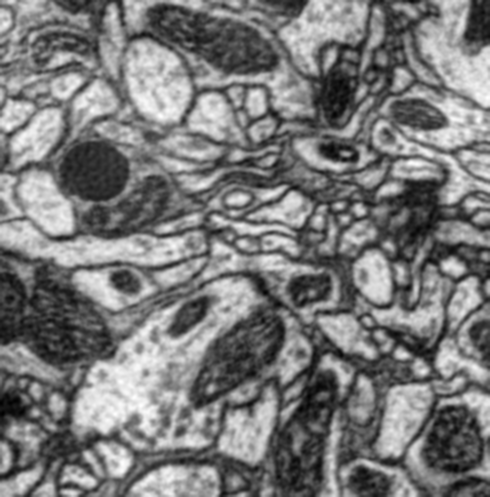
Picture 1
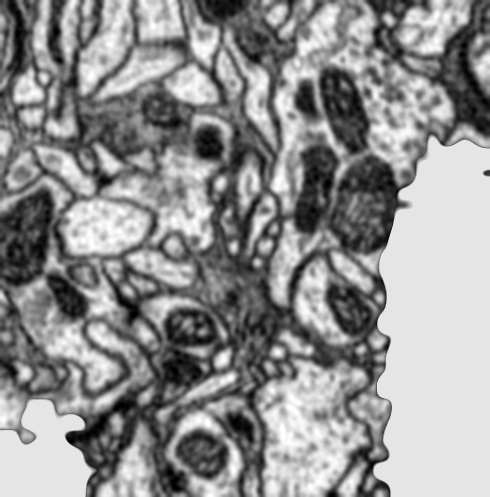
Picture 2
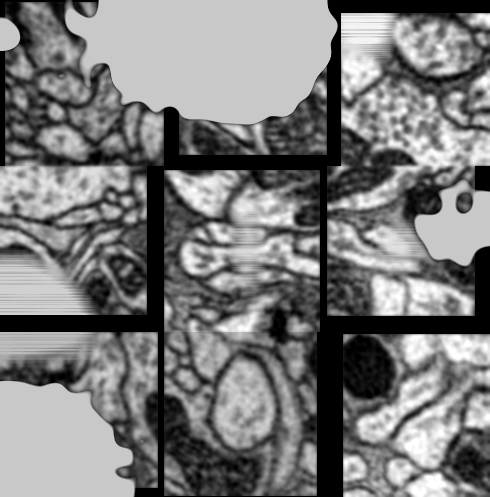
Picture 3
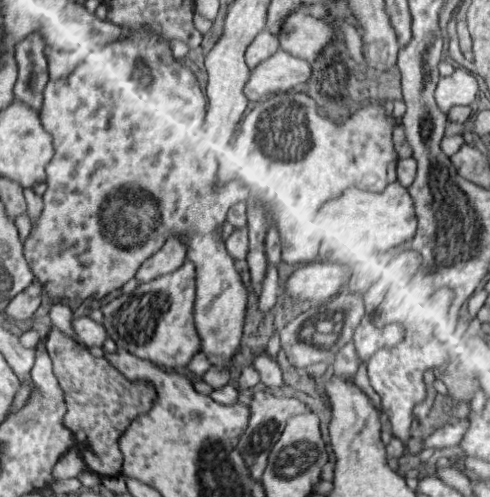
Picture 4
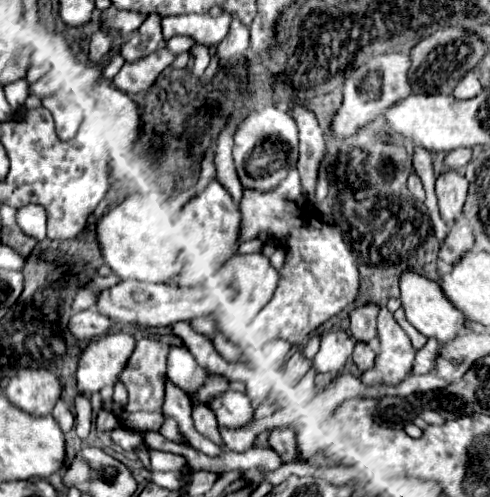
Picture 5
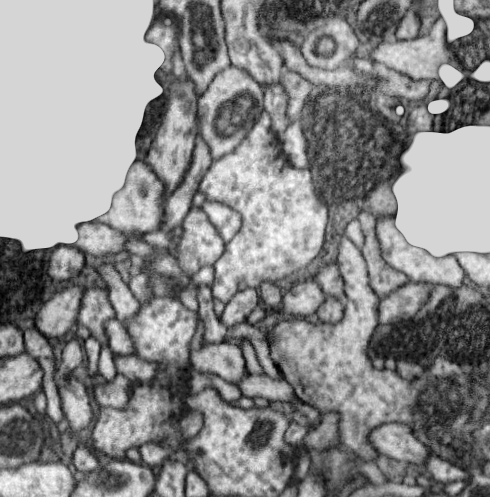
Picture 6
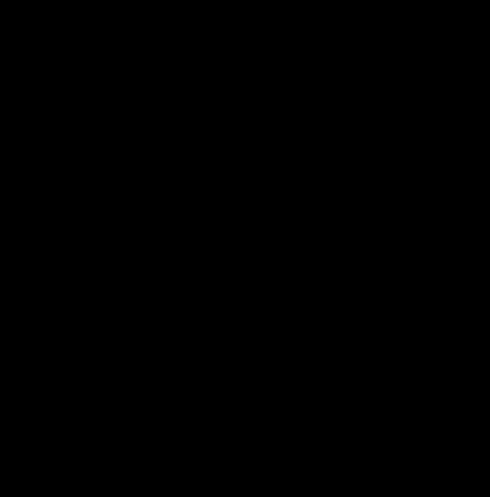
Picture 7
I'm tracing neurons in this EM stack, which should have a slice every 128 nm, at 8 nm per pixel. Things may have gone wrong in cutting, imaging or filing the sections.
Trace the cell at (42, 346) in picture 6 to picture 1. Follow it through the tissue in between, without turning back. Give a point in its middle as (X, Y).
(447, 388)

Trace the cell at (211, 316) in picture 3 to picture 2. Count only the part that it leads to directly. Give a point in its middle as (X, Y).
(172, 246)

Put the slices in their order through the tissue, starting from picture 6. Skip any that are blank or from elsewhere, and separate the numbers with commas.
6, 5, 1, 3, 2, 4

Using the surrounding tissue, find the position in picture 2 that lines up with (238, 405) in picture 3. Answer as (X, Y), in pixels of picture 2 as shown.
(81, 239)

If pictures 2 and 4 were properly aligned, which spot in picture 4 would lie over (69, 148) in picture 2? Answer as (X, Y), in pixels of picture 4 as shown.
(419, 140)

